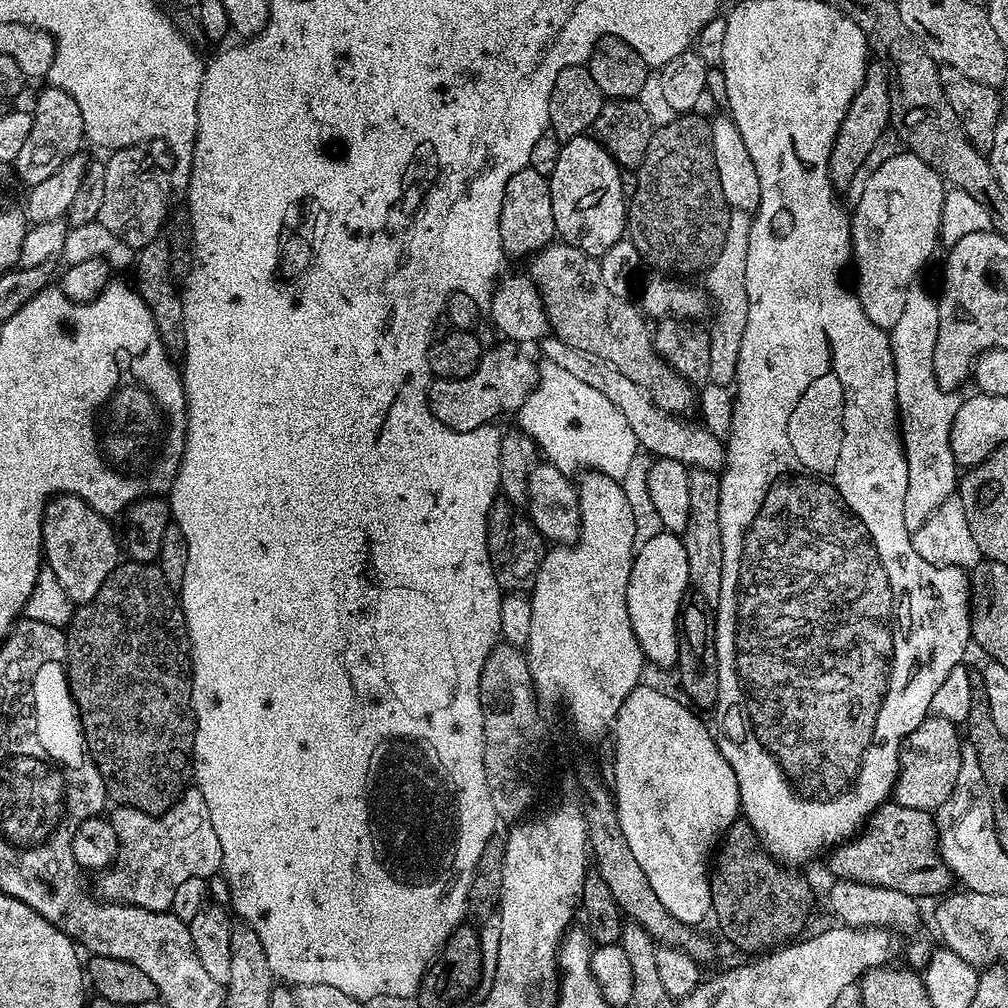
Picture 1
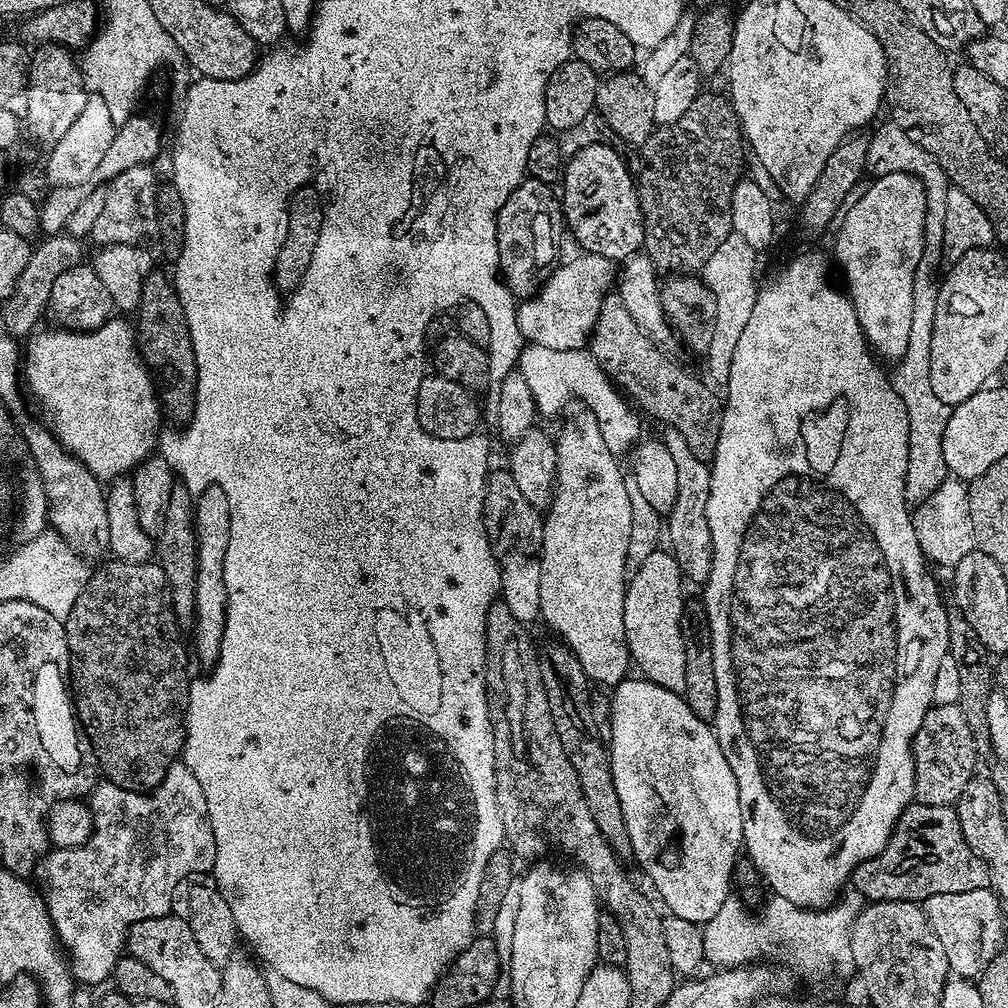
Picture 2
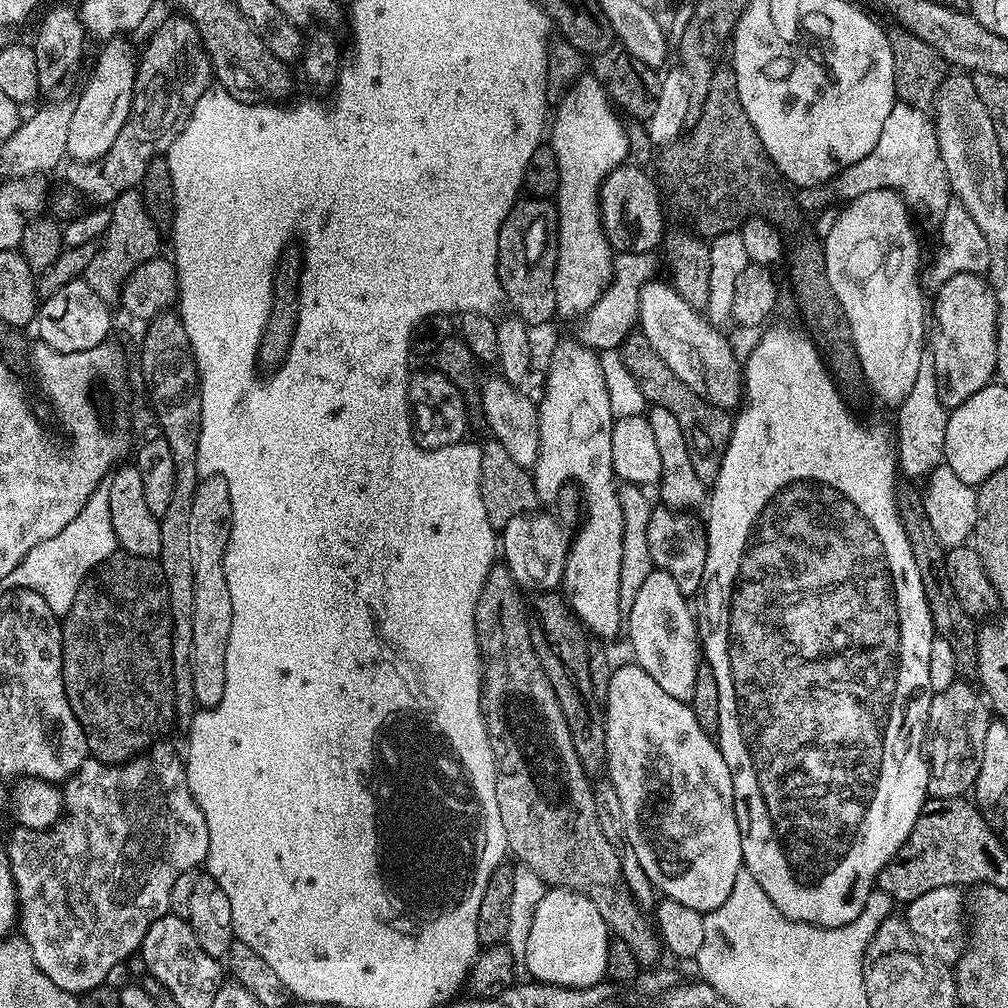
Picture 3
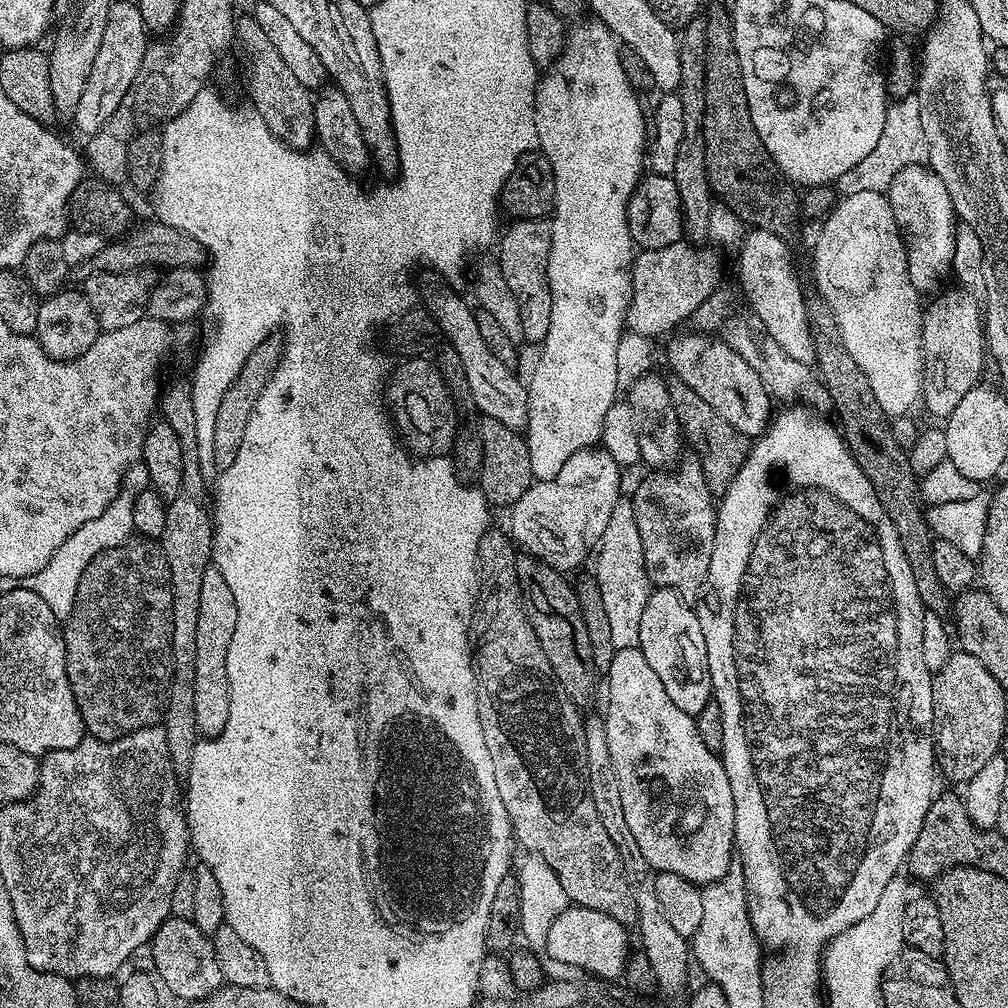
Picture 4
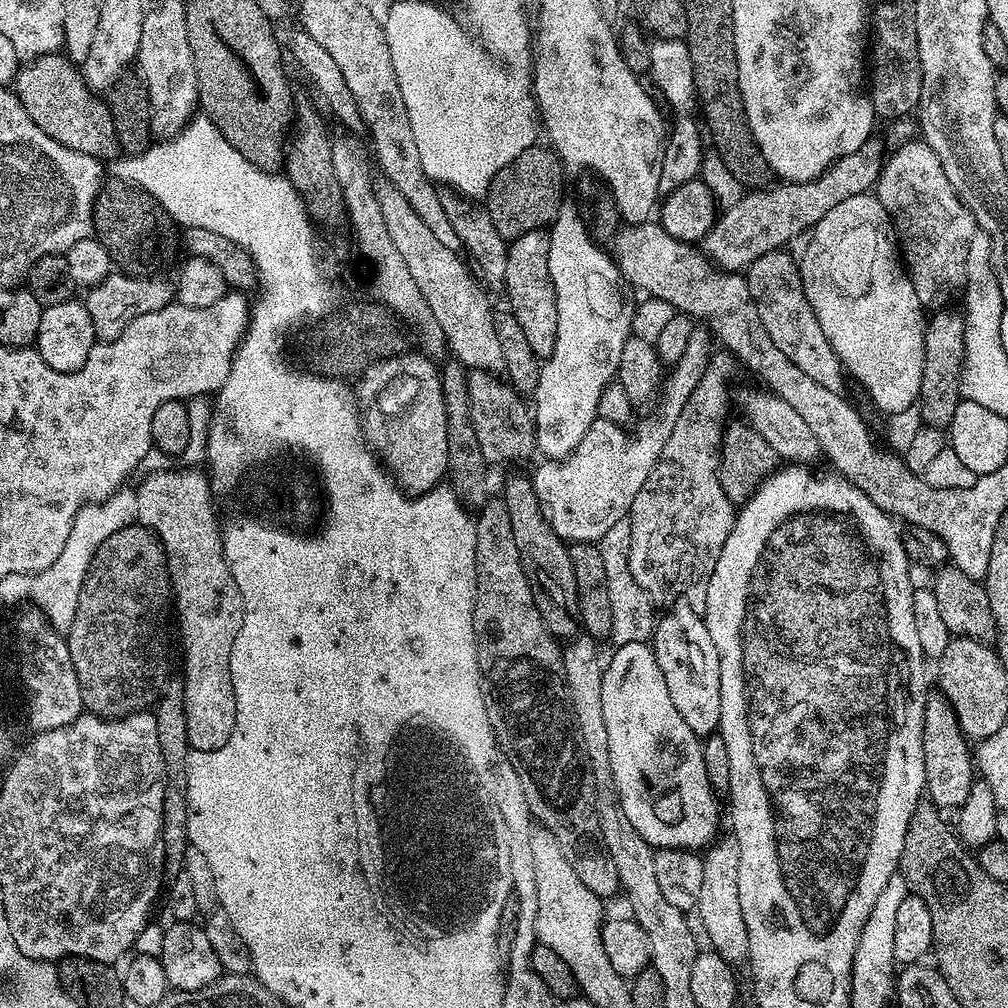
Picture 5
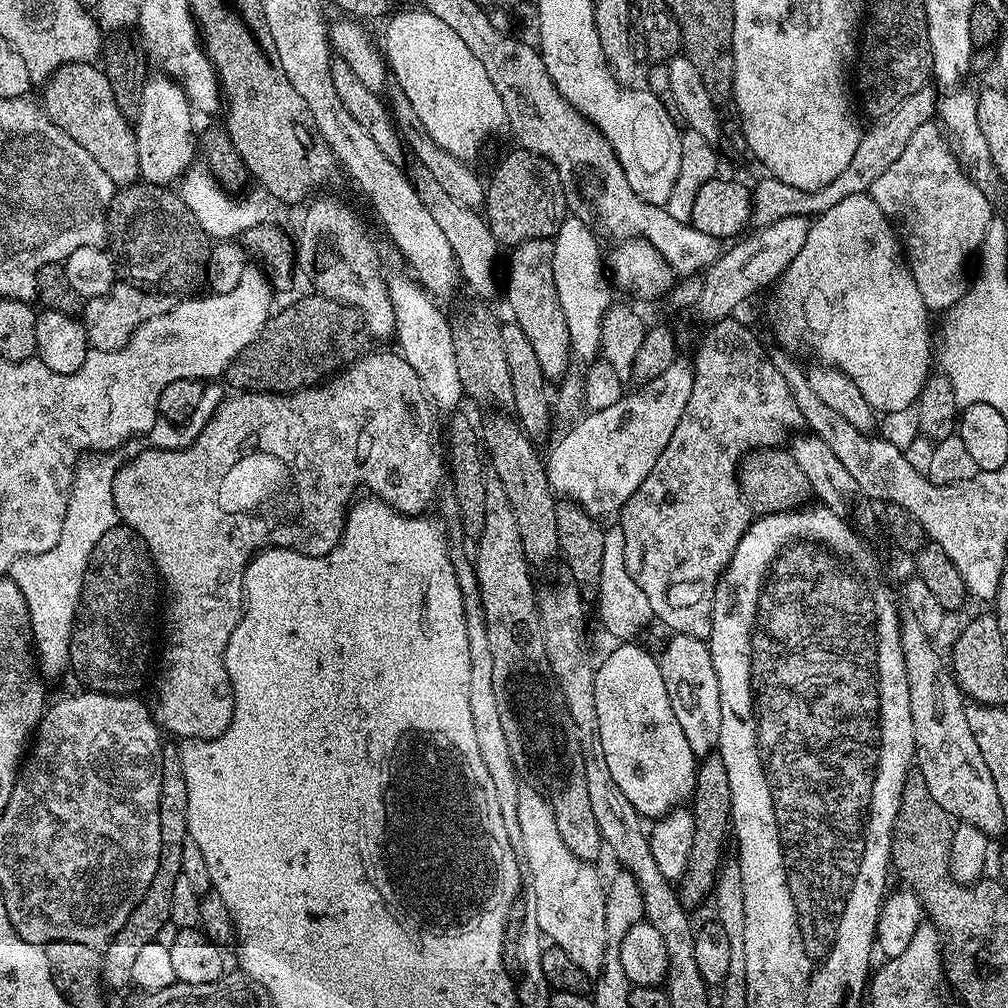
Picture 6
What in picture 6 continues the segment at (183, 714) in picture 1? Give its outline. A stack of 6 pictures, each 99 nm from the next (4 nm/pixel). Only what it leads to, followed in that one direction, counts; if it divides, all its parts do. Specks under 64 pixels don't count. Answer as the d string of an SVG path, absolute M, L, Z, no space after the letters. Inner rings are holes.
M117 522L94 546L72 627L70 668L88 683L85 685L91 691L111 696L139 693L140 683L148 672L152 615L159 596L162 581L146 542L127 524Z

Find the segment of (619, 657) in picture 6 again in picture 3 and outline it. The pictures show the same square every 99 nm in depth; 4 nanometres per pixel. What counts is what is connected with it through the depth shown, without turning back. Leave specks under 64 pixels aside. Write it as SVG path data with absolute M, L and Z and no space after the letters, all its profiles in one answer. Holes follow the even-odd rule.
M629 662L619 668L613 667L610 678L610 690L608 691L608 703L603 705L604 729L606 730L606 754L608 763L606 765L607 779L611 780L614 790L618 790L618 799L622 802L622 818L626 818L626 838L628 845L638 854L638 862L642 870L646 870L646 878L650 878L653 888L657 893L663 894L667 899L674 902L682 902L682 906L690 906L690 910L698 910L701 914L707 914L718 910L726 898L730 895L730 890L734 890L734 878L738 878L738 870L744 862L742 854L742 838L740 837L740 827L738 818L734 810L734 782L730 774L730 766L726 766L726 758L722 758L720 745L702 726L698 726L698 718L694 718L694 710L691 703L670 698L646 670L642 670L639 664Z

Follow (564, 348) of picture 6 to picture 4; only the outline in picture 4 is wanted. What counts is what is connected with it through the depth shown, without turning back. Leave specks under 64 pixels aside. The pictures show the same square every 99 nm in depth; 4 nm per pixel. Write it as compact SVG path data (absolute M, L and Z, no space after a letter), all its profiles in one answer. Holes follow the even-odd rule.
M516 218L508 229L503 229L498 240L498 263L522 314L522 334L527 343L539 345L550 330L550 282L548 281L548 255L552 249L552 226L544 218Z

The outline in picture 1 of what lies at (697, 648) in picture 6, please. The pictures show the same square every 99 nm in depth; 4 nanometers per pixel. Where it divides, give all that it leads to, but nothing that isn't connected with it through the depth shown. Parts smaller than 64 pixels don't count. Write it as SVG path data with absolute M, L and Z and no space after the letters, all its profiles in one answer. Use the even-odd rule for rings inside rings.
M663 530L657 534L657 536L650 540L647 544L641 548L636 549L636 555L632 557L632 569L630 570L630 582L626 586L626 610L630 614L630 626L634 630L634 638L638 638L638 646L642 646L644 651L644 659L649 665L657 664L660 668L670 668L670 670L676 668L676 659L680 653L680 604L683 602L685 596L690 591L690 585L688 583L688 567L686 566L686 548L684 546L683 539L677 533Z

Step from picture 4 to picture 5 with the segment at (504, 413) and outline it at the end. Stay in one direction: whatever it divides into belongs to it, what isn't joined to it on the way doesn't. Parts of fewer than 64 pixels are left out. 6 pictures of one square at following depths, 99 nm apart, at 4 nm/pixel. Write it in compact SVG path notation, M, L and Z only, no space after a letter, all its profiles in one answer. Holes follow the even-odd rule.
M380 178L376 181L376 193L386 227L390 230L390 238L394 238L398 254L402 254L410 274L414 274L414 282L418 282L418 290L422 290L426 304L442 326L447 351L469 370L503 373L502 342L498 342L498 334L494 330L494 308L488 305L489 293L472 275L471 267L457 249L442 246L442 242L434 238L430 226L422 222L402 190Z

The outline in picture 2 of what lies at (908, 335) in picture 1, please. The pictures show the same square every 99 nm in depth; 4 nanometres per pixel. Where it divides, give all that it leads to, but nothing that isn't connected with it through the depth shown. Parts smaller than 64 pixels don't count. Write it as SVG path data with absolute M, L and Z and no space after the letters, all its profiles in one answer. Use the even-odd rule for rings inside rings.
M885 122L868 141L867 171L872 174L885 172L909 172L924 186L926 214L924 215L924 253L914 274L914 302L908 344L903 356L895 361L896 369L891 369L890 379L898 398L906 406L908 415L908 461L904 475L904 499L909 505L923 503L949 475L946 462L942 458L942 434L946 434L946 422L950 406L930 390L930 338L936 317L938 297L940 297L941 277L936 276L936 267L944 254L944 226L946 220L946 194L950 187L948 175L938 166L929 152L922 150L900 127Z

